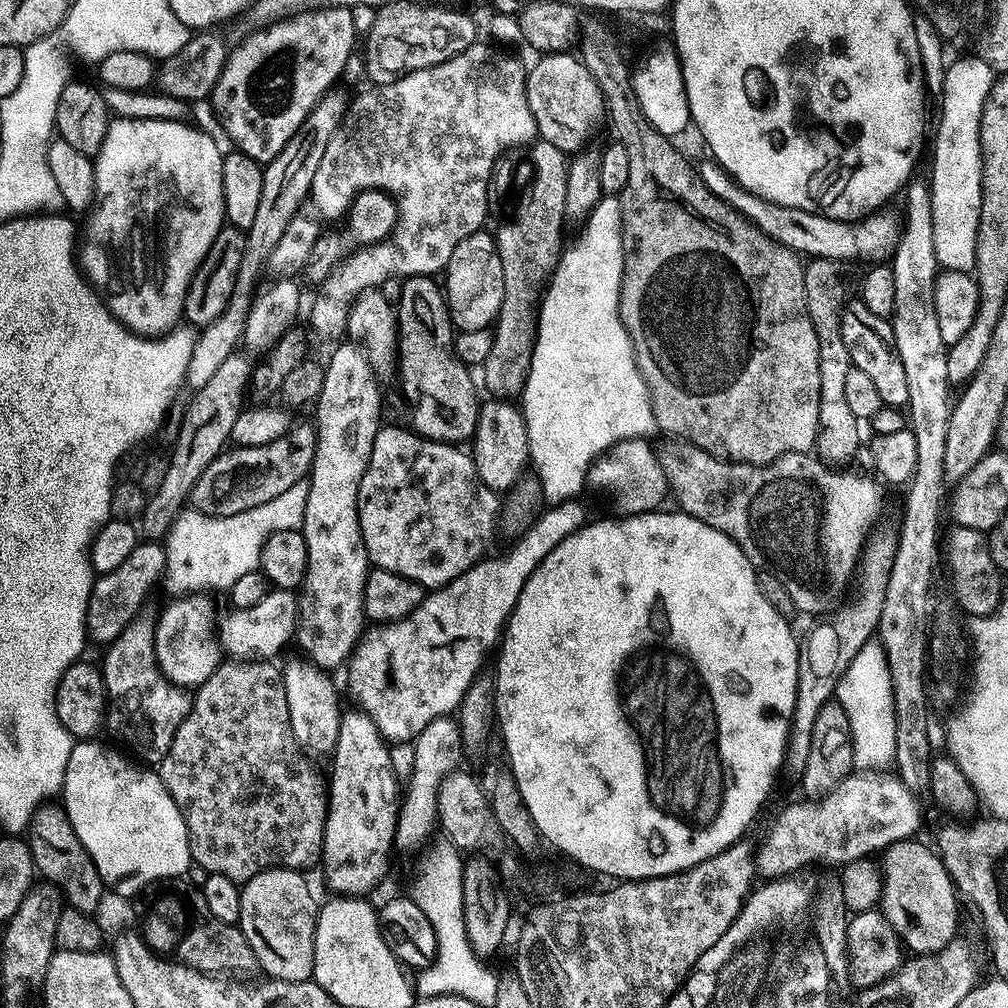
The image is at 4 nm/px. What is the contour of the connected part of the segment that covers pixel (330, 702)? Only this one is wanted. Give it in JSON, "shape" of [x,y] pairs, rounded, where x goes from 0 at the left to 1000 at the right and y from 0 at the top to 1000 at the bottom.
{"shape":[[[306,657],[292,659],[288,663],[283,662],[281,668],[290,731],[294,734],[295,743],[303,747],[304,745],[322,746],[322,748],[332,746],[337,719],[337,703],[335,704],[333,696],[333,683],[329,680],[329,671]]]}

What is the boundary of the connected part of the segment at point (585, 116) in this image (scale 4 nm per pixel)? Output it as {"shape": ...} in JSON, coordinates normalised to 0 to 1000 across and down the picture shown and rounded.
{"shape":[[[563,51],[537,55],[536,61],[523,68],[520,95],[535,138],[554,145],[554,149],[562,153],[569,153],[580,142],[578,139],[587,125],[587,118],[597,107],[597,92],[577,61],[570,55],[563,55]]]}

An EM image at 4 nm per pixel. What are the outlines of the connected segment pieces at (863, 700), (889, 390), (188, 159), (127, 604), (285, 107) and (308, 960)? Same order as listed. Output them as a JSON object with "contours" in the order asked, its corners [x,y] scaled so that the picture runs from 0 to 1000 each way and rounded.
{"contours":[[[[872,638],[858,639],[829,681],[828,697],[837,703],[845,725],[845,756],[850,763],[876,763],[888,744],[888,704],[881,653]]],[[[846,300],[833,313],[831,333],[844,364],[856,367],[863,374],[877,402],[890,407],[896,406],[900,402],[903,386],[899,383],[899,367],[895,367],[895,355],[891,355],[884,320],[871,315],[871,312],[863,312],[857,302]]],[[[170,117],[168,119],[122,119],[122,118],[112,118],[107,125],[107,132],[105,137],[101,141],[99,150],[95,152],[93,156],[93,170],[95,173],[95,197],[94,205],[90,207],[89,215],[91,214],[91,219],[87,222],[87,235],[83,238],[83,251],[78,251],[77,258],[81,263],[81,269],[88,282],[94,284],[100,295],[105,299],[108,308],[111,309],[111,313],[123,322],[124,325],[127,325],[129,328],[135,330],[136,333],[141,333],[144,335],[159,335],[164,331],[167,331],[171,328],[172,325],[176,324],[181,317],[181,309],[183,307],[183,296],[188,293],[188,286],[187,286],[187,281],[190,278],[190,273],[194,270],[194,265],[201,260],[202,257],[207,257],[208,249],[210,242],[214,237],[219,233],[218,225],[223,225],[224,215],[222,213],[222,155],[218,147],[205,135],[202,131],[197,131],[194,127],[189,127],[187,123],[178,123],[175,120],[175,117]]],[[[136,538],[129,546],[125,558],[117,565],[96,570],[91,577],[91,588],[87,594],[87,618],[85,627],[88,632],[100,635],[103,641],[116,635],[121,625],[140,610],[139,602],[147,595],[147,590],[162,576],[165,550],[159,538]]],[[[323,7],[300,13],[267,27],[247,31],[247,36],[227,51],[218,74],[209,84],[210,103],[218,114],[223,133],[234,142],[231,144],[237,150],[263,165],[288,141],[310,107],[322,98],[324,91],[321,90],[342,72],[345,59],[351,54],[349,43],[353,40],[353,20],[349,14],[348,7]]],[[[266,861],[252,871],[248,871],[238,883],[238,912],[236,919],[252,942],[254,955],[272,972],[300,974],[310,967],[312,954],[312,927],[313,926],[313,906],[315,893],[310,890],[310,881],[302,874],[303,866],[292,861]]]]}

